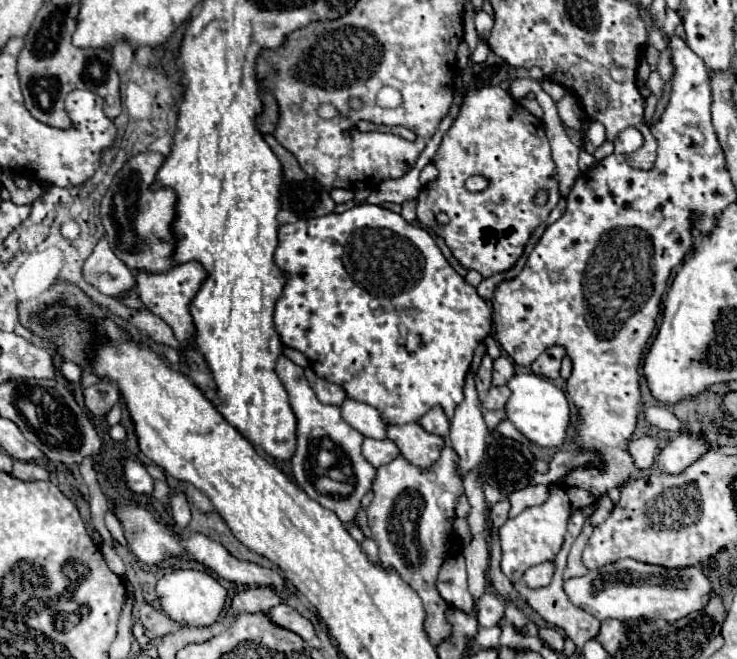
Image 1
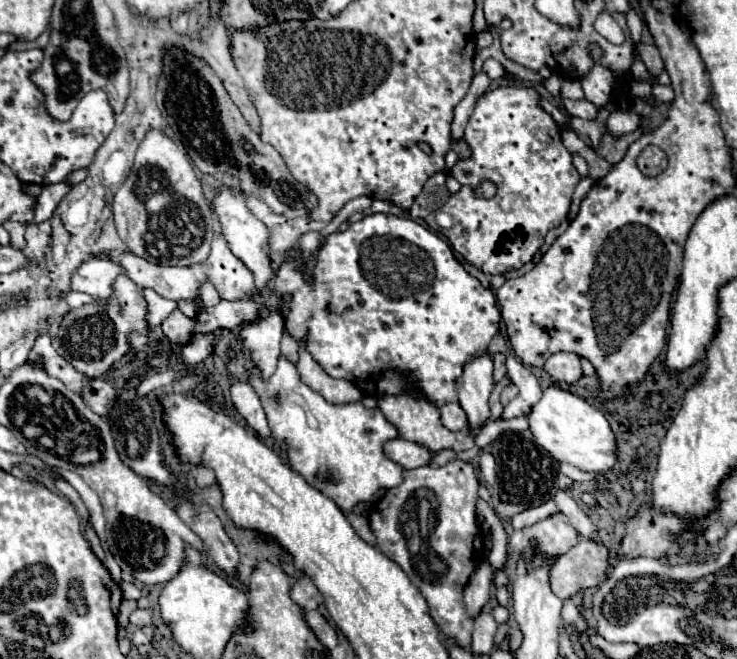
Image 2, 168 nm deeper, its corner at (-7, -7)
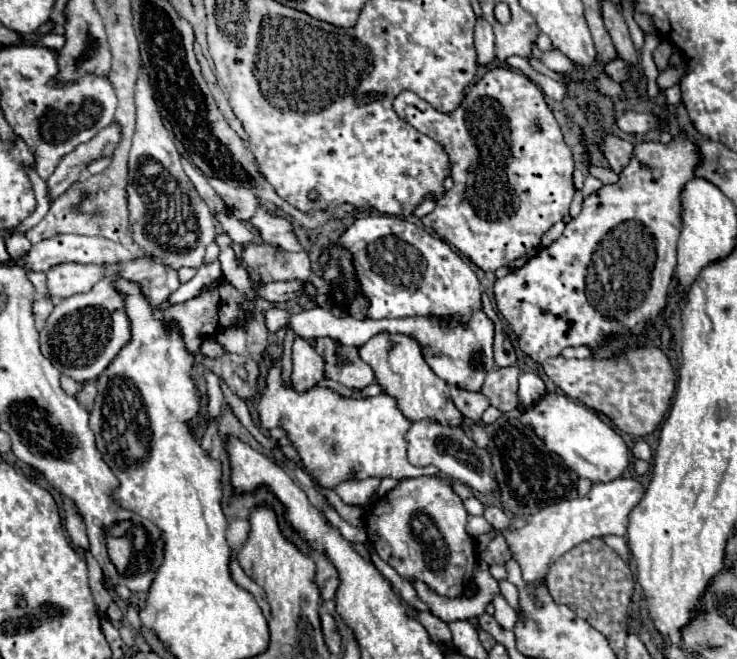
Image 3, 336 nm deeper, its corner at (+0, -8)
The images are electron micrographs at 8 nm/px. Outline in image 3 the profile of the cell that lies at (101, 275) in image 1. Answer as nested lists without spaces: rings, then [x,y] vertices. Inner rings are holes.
[[[66,262],[58,264],[52,270],[46,272],[48,276],[48,294],[52,298],[68,298],[80,292],[88,292],[98,280],[102,280],[108,272],[104,266],[94,264],[78,264],[78,262]]]

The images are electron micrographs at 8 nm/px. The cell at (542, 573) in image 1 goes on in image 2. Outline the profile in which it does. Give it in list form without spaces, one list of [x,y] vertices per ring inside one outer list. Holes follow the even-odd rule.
[[[579,541],[551,567],[551,589],[559,599],[573,597],[577,591],[597,587],[605,579],[609,551],[595,541]]]

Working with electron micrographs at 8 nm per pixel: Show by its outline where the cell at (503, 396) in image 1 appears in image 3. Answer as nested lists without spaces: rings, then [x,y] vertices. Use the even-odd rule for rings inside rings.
[[[506,366],[506,368],[494,368],[488,372],[488,378],[484,380],[482,394],[490,400],[494,408],[500,412],[510,412],[518,408],[518,376],[522,370],[518,366]]]

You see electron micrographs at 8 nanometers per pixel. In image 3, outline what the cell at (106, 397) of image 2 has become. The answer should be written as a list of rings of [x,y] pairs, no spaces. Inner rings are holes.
[[[86,382],[86,384],[84,384],[84,388],[76,394],[76,400],[78,400],[86,410],[90,410],[90,408],[92,408],[94,398],[96,398],[96,386],[94,386],[92,382]]]

